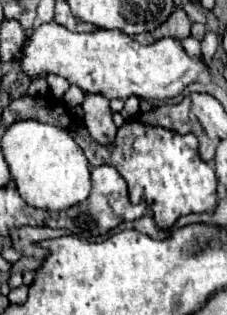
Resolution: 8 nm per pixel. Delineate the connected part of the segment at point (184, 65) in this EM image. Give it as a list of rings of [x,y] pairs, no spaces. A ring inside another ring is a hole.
[[[56,22],[42,24],[38,30],[34,30],[34,34],[30,36],[30,44],[22,48],[22,52],[16,58],[22,62],[22,70],[32,78],[40,74],[58,74],[66,78],[70,84],[82,88],[86,94],[92,92],[92,94],[102,94],[106,98],[122,98],[122,100],[130,96],[138,96],[146,100],[176,98],[188,84],[198,80],[200,72],[210,70],[208,62],[202,56],[198,58],[188,56],[176,38],[160,38],[152,44],[138,44],[134,38],[122,34],[120,30],[96,30],[94,34],[80,34],[80,32],[70,32],[68,28]]]

